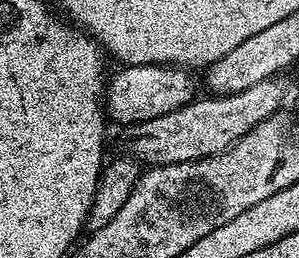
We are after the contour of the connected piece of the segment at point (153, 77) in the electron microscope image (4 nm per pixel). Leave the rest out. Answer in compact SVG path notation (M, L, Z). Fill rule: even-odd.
M128 64L118 70L110 73L105 84L105 112L119 124L144 124L196 99L194 75L188 69L173 64Z

